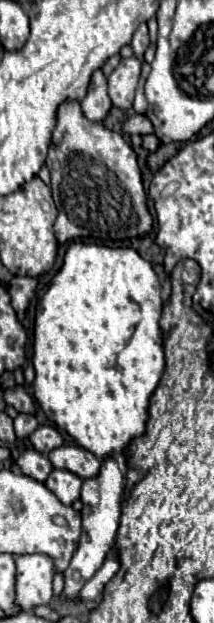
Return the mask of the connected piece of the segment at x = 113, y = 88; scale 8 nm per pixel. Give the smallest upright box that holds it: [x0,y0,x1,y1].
[108,56,142,110]

